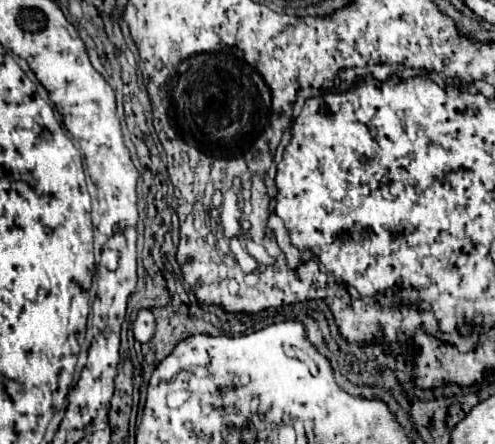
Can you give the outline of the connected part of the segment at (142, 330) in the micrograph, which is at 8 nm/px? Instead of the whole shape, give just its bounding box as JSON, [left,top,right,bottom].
[134,310,155,340]

